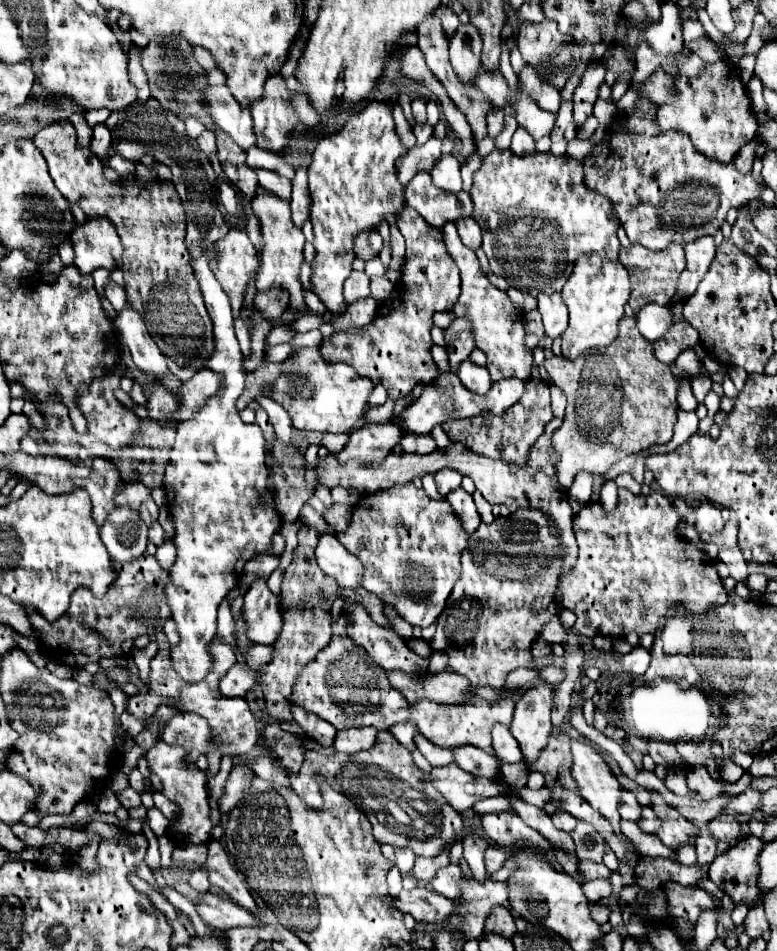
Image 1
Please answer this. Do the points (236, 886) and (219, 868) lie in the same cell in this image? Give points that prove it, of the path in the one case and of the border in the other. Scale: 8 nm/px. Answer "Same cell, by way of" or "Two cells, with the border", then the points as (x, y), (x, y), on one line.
Same cell, by way of (230, 876)

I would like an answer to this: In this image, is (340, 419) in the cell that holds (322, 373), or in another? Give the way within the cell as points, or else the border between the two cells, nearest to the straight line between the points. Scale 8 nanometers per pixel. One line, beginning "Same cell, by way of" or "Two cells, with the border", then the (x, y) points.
Same cell, by way of (328, 396)

